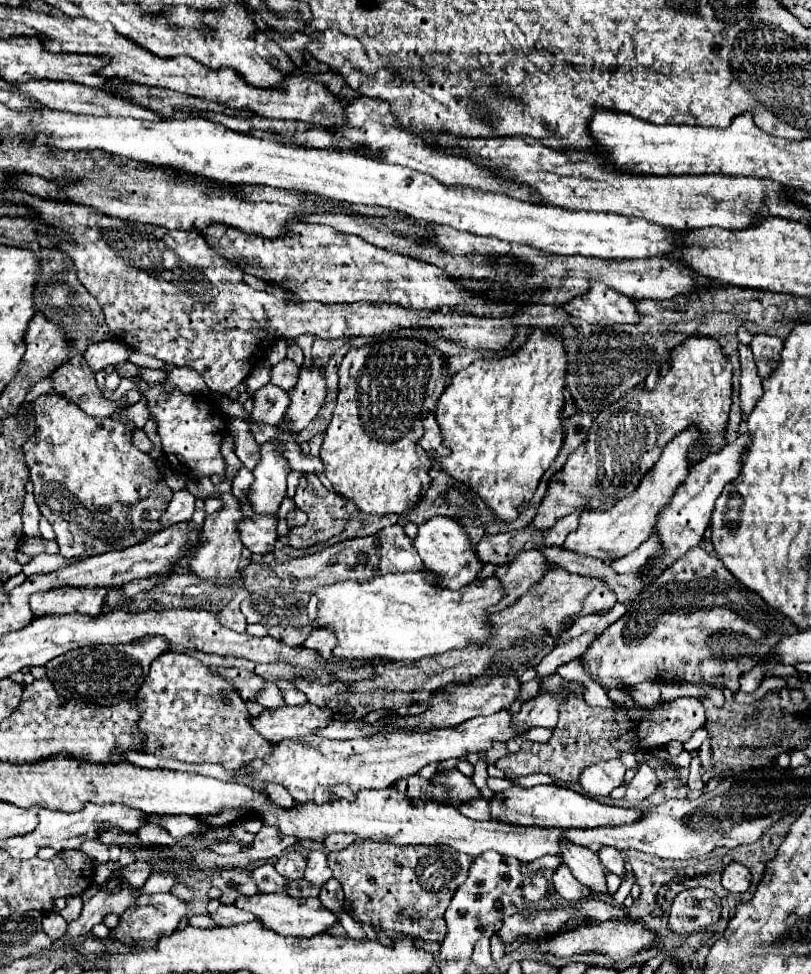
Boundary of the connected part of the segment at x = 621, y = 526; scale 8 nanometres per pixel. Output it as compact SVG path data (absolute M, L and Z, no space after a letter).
M691 425L685 431L681 431L677 435L677 439L671 439L667 443L667 447L663 449L661 459L641 479L639 487L631 495L619 499L611 509L583 511L579 517L577 531L569 533L565 539L565 549L593 555L593 557L605 561L605 559L625 557L633 549L637 549L643 541L647 541L649 535L653 533L659 511L663 511L663 507L667 507L667 503L671 503L671 495L675 493L675 487L679 487L679 483L683 483L683 479L687 479L687 471L689 471L687 455L689 455L689 449L693 449L697 445L699 435L701 435L699 427Z

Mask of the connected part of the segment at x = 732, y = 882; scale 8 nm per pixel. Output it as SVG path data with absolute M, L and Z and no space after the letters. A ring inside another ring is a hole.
M729 863L725 865L721 873L721 885L731 893L745 893L751 883L751 873L741 863Z

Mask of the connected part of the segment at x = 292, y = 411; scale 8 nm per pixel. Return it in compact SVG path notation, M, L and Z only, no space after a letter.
M313 361L311 367L301 367L299 381L289 391L291 405L285 413L285 419L289 421L289 431L299 433L303 427L307 427L309 421L323 407L325 395L327 387L325 387L325 377L321 373L321 365Z

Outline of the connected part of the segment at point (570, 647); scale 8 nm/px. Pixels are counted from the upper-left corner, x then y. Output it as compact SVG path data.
M617 602L605 615L587 615L577 619L577 623L561 635L557 647L535 667L537 675L553 675L559 665L579 659L587 647L605 631L605 627L621 619L625 613L625 604Z

